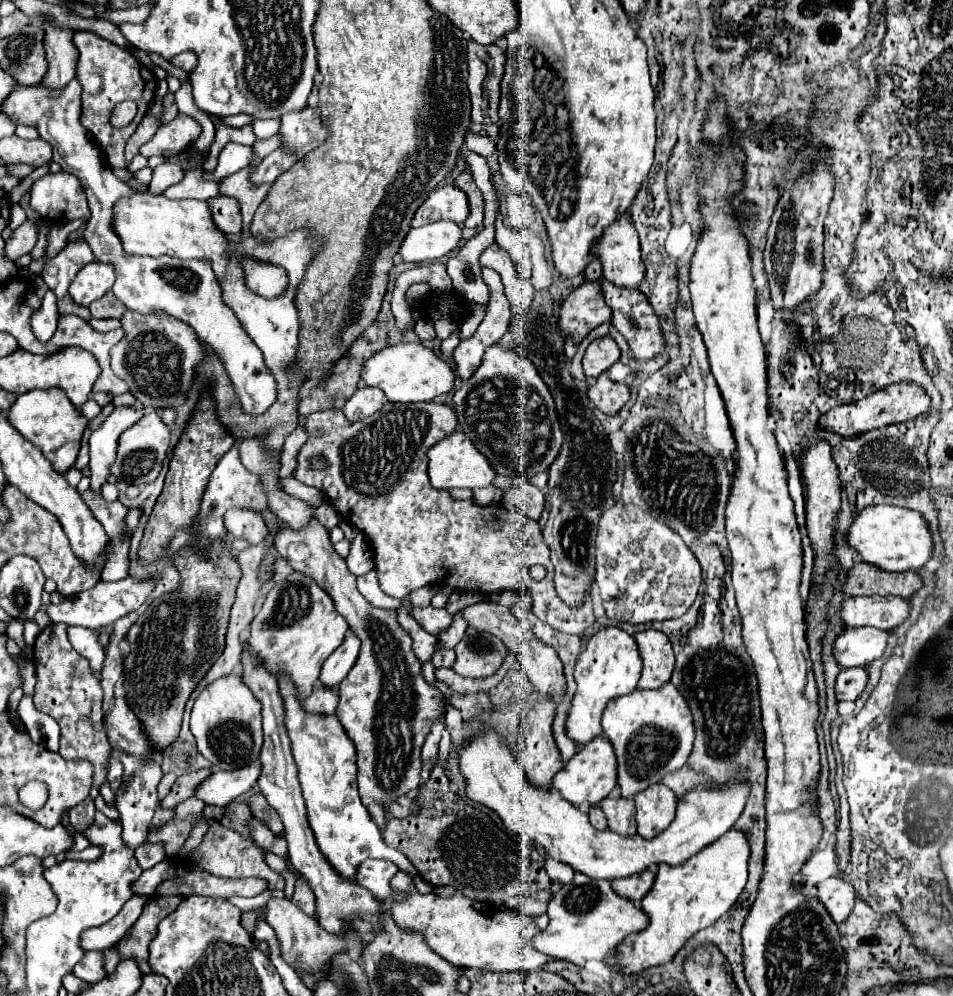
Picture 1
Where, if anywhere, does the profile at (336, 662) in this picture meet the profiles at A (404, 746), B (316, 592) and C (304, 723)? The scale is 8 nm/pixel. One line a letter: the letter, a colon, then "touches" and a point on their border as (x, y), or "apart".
A: touches (356, 657)
B: touches (330, 655)
C: apart

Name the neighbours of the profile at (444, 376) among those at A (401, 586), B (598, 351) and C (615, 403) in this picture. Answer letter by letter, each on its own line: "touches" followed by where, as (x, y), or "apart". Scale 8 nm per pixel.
A: touches (408, 402)
B: apart
C: apart

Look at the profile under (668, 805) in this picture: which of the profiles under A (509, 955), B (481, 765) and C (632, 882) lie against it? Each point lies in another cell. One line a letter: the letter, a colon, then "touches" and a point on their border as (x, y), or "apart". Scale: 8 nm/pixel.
A: apart
B: touches (664, 829)
C: apart

